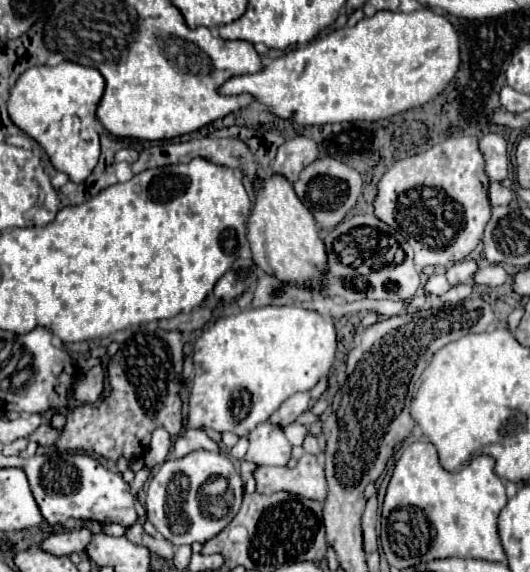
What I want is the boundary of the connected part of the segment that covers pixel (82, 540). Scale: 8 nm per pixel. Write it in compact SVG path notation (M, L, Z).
M75 528L75 530L61 530L61 532L51 532L41 548L53 556L69 556L73 552L83 552L85 546L91 542L91 530L87 528Z

